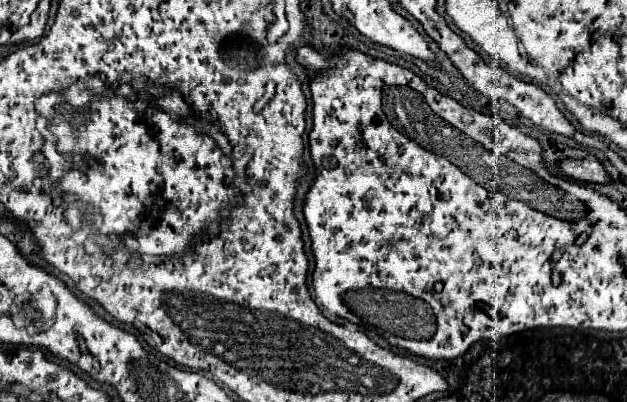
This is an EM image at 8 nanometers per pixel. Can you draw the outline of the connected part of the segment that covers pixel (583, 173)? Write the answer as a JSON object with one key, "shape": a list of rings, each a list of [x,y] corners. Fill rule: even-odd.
{"shape":[[[589,154],[583,160],[561,160],[561,170],[565,176],[583,180],[583,182],[595,182],[595,184],[609,184],[611,178],[605,172],[603,164],[597,160],[595,154]]]}

